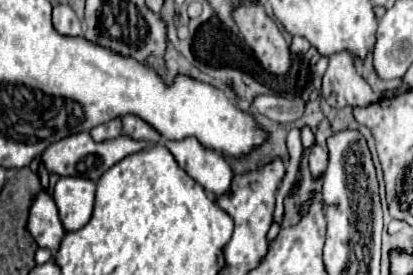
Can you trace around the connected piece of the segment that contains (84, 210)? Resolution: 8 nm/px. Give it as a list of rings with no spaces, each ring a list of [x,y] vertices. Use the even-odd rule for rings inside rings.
[[[60,177],[54,187],[54,201],[66,231],[76,231],[90,221],[96,183],[84,177]]]

